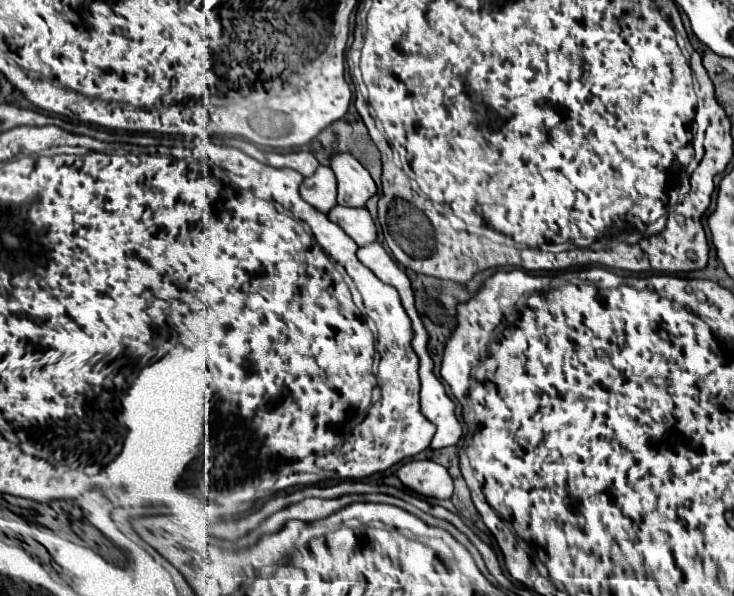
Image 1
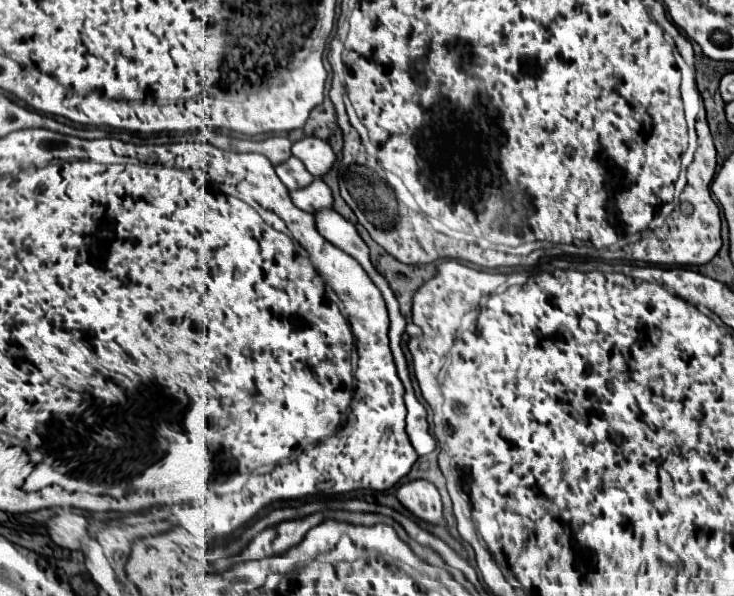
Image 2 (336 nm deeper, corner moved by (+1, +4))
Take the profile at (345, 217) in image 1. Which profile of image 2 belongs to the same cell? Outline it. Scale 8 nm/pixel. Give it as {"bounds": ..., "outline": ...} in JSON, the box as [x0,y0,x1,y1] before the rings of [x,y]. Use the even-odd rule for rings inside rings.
{"bounds":[291,179,333,215],"outline":[[[315,179],[307,189],[291,191],[291,199],[299,209],[311,215],[315,215],[319,209],[333,209],[333,195],[323,179]]]}

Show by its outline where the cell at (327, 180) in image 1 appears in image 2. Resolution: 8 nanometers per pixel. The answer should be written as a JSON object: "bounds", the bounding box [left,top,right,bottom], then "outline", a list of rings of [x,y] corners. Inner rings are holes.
{"bounds":[275,157,313,191],"outline":[[[289,157],[289,161],[277,165],[275,171],[277,171],[279,179],[285,183],[285,187],[287,187],[289,191],[293,191],[293,189],[303,189],[303,187],[309,185],[309,181],[313,181],[311,173],[307,173],[305,165],[303,165],[297,157]]]}

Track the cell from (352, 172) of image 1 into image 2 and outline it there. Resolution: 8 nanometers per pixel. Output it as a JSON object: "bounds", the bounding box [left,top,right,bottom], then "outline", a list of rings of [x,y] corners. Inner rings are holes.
{"bounds":[291,137,337,179],"outline":[[[305,137],[305,139],[295,141],[291,151],[295,157],[299,157],[305,163],[307,171],[317,179],[327,175],[337,159],[331,145],[317,137]]]}

